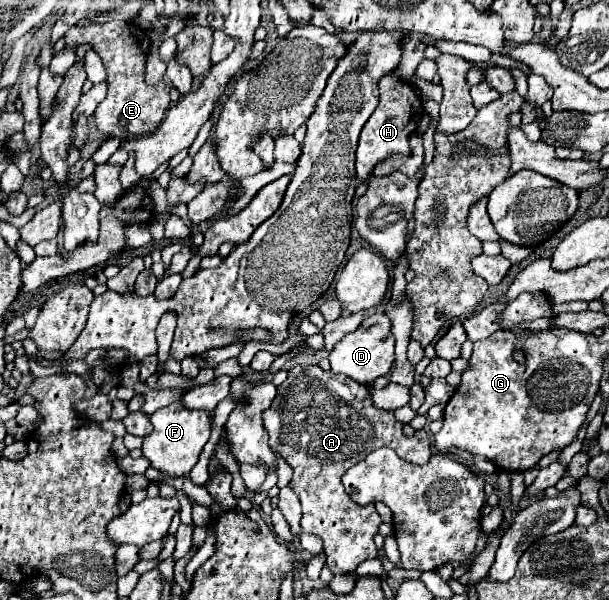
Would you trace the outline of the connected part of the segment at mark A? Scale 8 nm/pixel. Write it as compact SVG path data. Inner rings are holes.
M295 365L287 371L287 379L277 387L273 405L263 413L263 425L269 433L271 449L293 467L289 487L303 505L301 529L321 537L331 573L347 575L363 561L375 559L373 535L381 525L381 517L375 505L361 507L353 503L345 493L341 477L377 447L391 447L409 463L427 463L431 457L427 433L421 429L413 437L405 437L403 423L393 417L393 411L377 409L365 385L323 371L319 365Z

